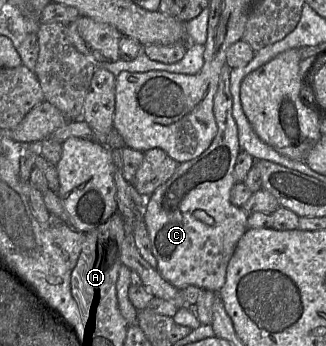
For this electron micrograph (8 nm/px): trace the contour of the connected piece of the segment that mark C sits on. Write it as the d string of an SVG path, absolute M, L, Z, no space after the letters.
M224 61L213 101L218 130L212 143L198 157L178 165L174 174L150 195L145 212L157 269L178 289L193 285L218 293L226 281L227 266L237 243L248 229L248 214L230 199L231 189L237 183L234 167L241 150L232 115L231 70Z

